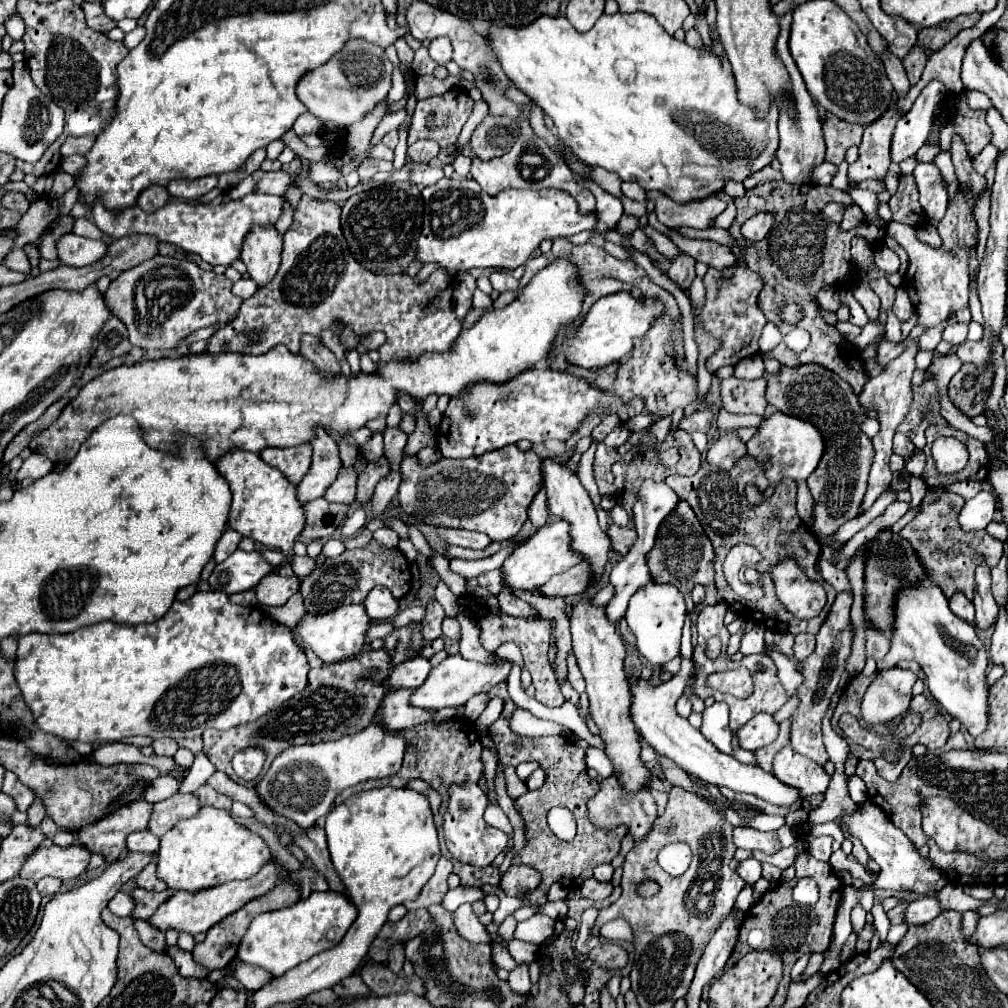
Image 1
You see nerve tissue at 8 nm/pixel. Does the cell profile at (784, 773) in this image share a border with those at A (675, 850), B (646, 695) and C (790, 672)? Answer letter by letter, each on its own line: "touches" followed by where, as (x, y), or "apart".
A: apart
B: touches (788, 786)
C: apart

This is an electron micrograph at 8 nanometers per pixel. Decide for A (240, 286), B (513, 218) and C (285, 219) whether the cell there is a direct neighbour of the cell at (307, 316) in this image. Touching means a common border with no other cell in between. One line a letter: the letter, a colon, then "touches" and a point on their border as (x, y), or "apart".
A: touches (251, 295)
B: touches (445, 273)
C: touches (291, 223)

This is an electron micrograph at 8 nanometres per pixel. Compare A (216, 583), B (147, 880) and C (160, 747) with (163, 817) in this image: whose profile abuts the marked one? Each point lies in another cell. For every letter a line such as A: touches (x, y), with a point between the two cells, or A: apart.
A: apart
B: apart
C: apart

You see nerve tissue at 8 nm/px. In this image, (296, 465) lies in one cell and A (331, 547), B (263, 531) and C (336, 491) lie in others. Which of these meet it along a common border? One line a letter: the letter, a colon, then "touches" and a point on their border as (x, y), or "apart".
A: apart
B: touches (276, 469)
C: apart

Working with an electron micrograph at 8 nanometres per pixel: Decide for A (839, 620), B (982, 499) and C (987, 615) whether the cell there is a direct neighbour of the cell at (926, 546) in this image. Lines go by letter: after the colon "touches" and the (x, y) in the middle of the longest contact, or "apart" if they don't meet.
A: apart
B: touches (960, 526)
C: touches (975, 579)

